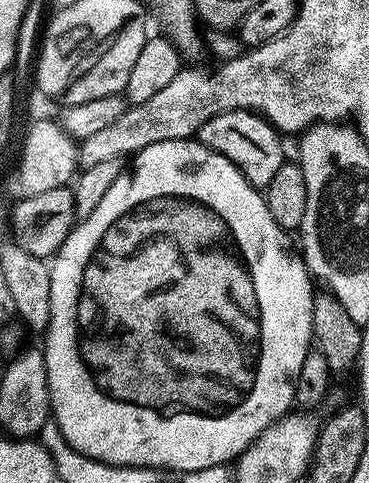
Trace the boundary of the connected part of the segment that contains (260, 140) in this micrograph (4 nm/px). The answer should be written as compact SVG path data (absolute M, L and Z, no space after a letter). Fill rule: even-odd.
M230 109L208 117L200 126L197 139L205 147L225 155L225 159L242 171L249 184L256 187L266 187L285 163L283 145L279 142L281 137L275 126L266 117L252 113L250 109Z

